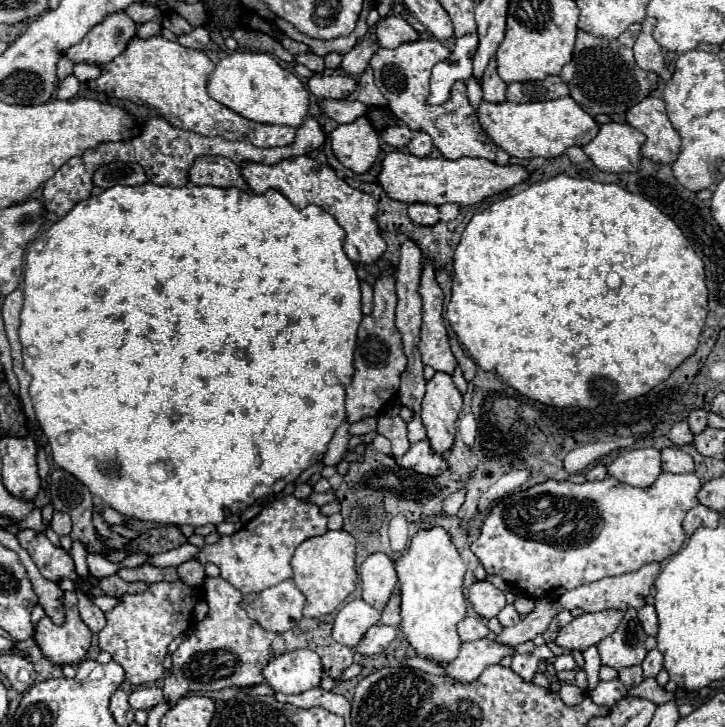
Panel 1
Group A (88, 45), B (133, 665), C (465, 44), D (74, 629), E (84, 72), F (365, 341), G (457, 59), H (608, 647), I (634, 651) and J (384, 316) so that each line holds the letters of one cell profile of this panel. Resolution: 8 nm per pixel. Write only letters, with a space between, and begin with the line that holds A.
A
B
C G
D
E
F J
H I

